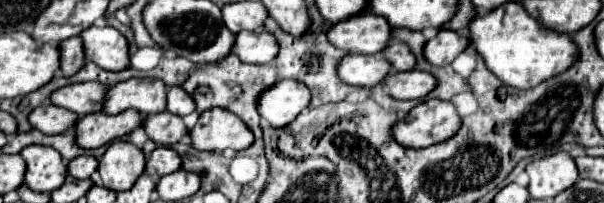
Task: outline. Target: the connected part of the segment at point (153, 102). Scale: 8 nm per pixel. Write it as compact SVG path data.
M128 79L108 89L104 111L122 113L136 109L144 117L166 111L166 85L160 79Z

